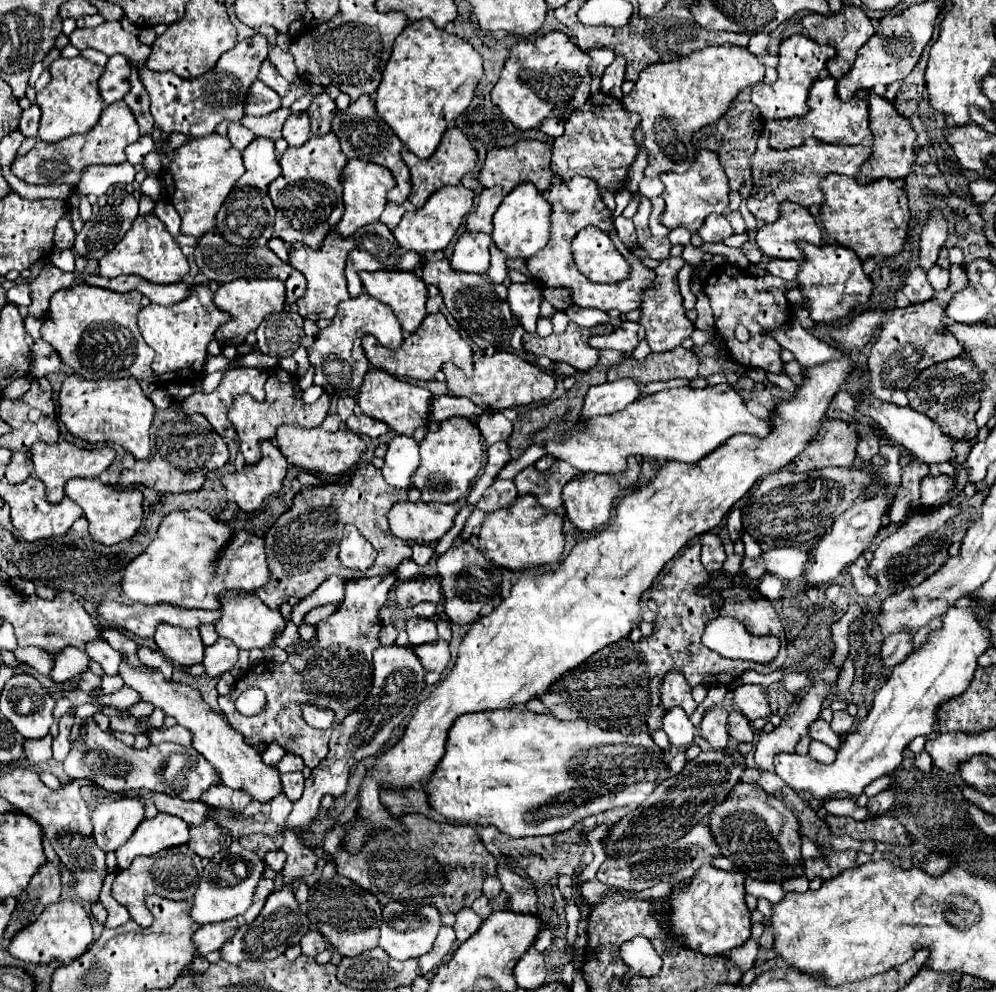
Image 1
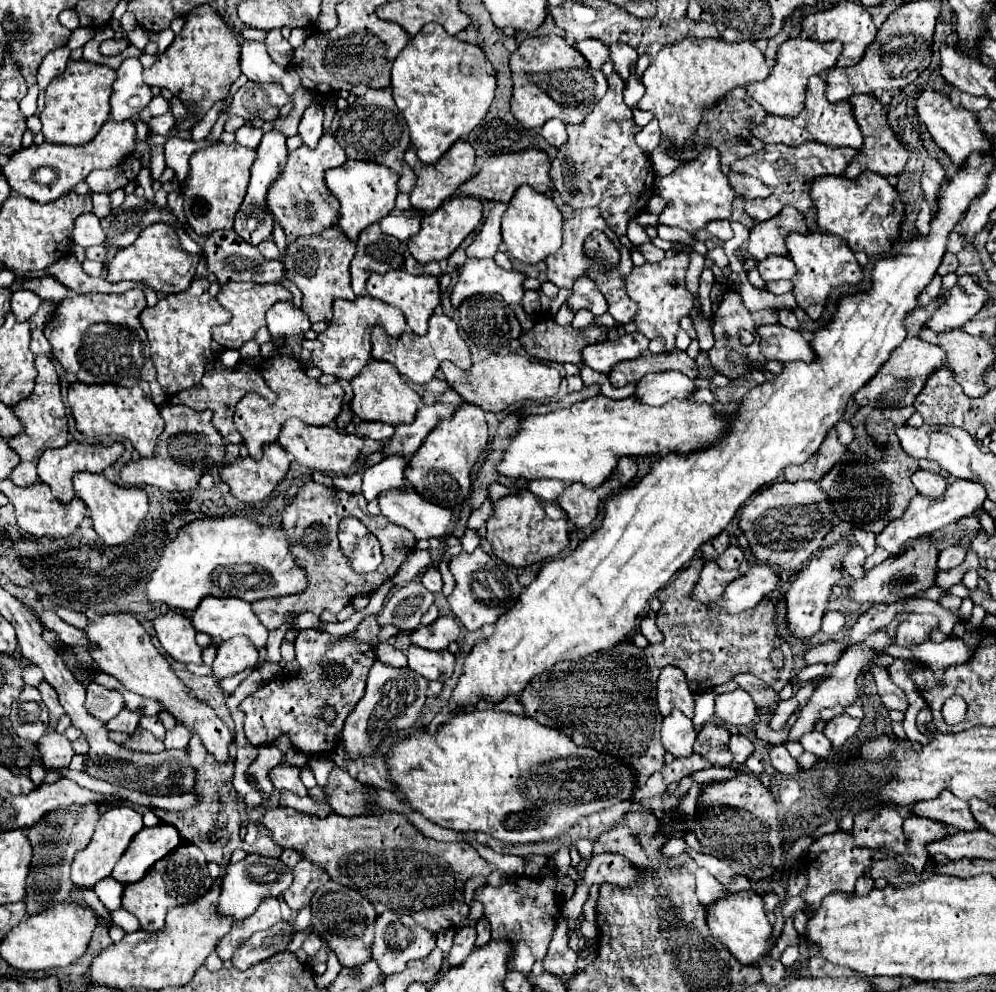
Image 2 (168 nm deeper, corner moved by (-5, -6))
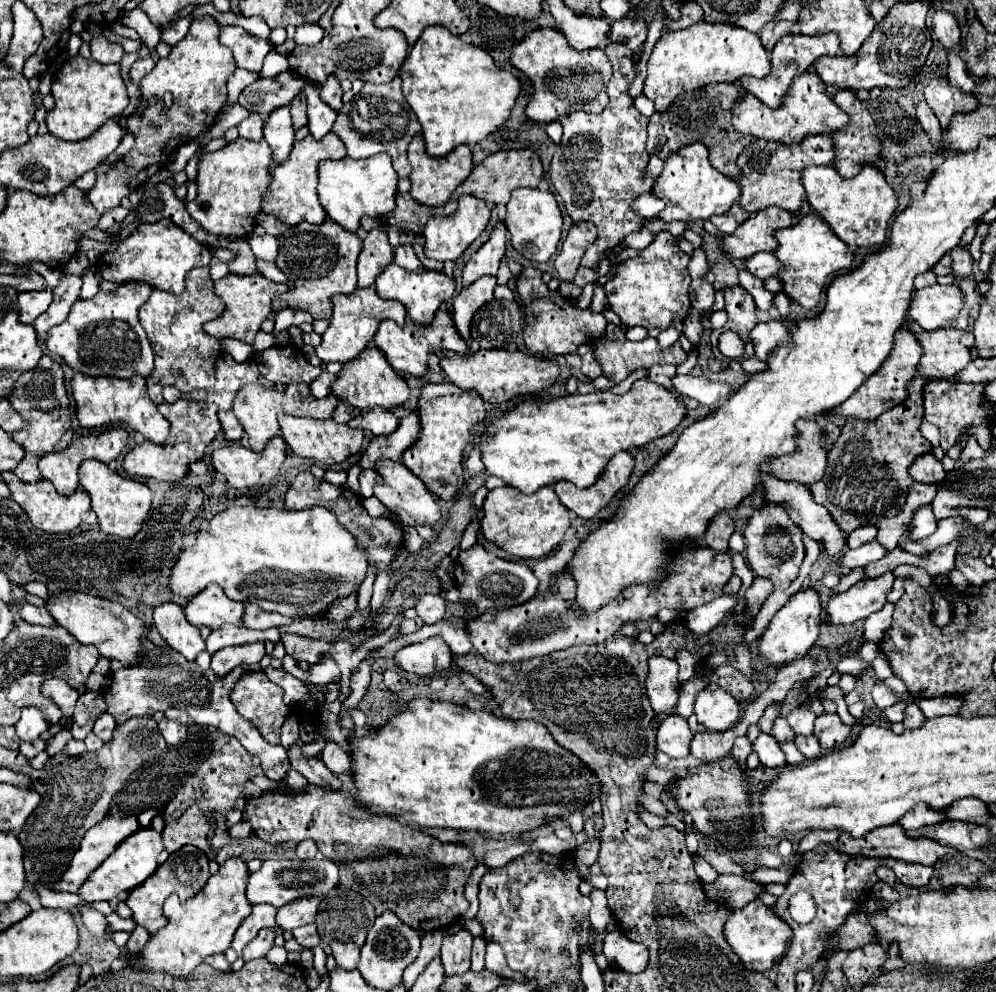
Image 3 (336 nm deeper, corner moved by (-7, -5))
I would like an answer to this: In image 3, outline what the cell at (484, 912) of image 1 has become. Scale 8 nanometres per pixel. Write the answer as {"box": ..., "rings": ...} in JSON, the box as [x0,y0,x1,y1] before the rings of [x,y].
{"box":[472,938,486,970],"rings":[[[474,938],[472,946],[472,970],[484,970],[484,954],[486,954],[486,938]]]}

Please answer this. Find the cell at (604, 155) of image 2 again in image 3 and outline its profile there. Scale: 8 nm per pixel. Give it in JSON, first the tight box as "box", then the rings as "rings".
{"box":[550,44,654,270],"rings":[[[608,44],[604,48],[608,60],[614,66],[612,80],[608,82],[610,104],[600,114],[574,112],[560,118],[564,126],[562,140],[554,152],[550,164],[550,180],[560,194],[570,218],[574,222],[594,222],[598,228],[598,240],[586,250],[582,266],[596,270],[604,250],[622,242],[628,234],[644,226],[642,218],[632,214],[632,198],[652,190],[654,182],[648,182],[648,152],[646,152],[646,126],[648,118],[642,116],[628,96],[628,86],[634,78],[632,52],[622,44]]]}

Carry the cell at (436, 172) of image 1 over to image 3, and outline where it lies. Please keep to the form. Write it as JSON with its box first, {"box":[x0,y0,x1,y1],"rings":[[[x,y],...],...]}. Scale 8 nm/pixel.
{"box":[408,134,474,206],"rings":[[[416,134],[408,146],[408,160],[412,166],[412,174],[410,174],[410,194],[416,202],[426,204],[426,206],[444,206],[444,202],[448,202],[448,198],[454,194],[454,190],[460,186],[460,182],[464,182],[464,178],[468,178],[468,174],[474,168],[472,162],[472,152],[466,144],[458,146],[456,150],[452,150],[448,156],[442,158],[432,158],[426,154],[424,150],[424,140],[420,134]]]}

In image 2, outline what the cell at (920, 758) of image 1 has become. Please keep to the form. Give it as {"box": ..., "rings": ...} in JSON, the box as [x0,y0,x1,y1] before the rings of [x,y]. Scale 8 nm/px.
{"box":[912,791,978,831],"rings":[[[944,791],[938,799],[922,801],[912,807],[912,817],[930,817],[936,821],[942,821],[946,825],[952,825],[960,831],[976,831],[978,823],[974,823],[974,817],[970,815],[968,803],[964,799],[954,797],[952,793]]]}

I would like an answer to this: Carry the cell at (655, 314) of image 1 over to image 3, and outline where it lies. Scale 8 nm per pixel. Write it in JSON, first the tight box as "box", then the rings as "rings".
{"box":[606,234,690,330],"rings":[[[658,234],[654,242],[642,250],[640,256],[624,260],[612,282],[606,282],[606,294],[610,308],[620,316],[626,326],[650,328],[676,328],[682,330],[682,322],[690,310],[688,300],[688,274],[690,256],[674,246],[672,234]]]}

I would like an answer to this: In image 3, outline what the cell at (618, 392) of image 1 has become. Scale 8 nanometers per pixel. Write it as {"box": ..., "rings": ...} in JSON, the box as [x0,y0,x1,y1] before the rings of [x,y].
{"box":[672,374,732,406],"rings":[[[674,374],[672,388],[674,388],[674,392],[678,392],[686,398],[694,398],[706,406],[716,404],[720,400],[720,396],[732,392],[732,384],[728,384],[728,382],[712,382],[706,376],[694,378],[690,374]]]}

